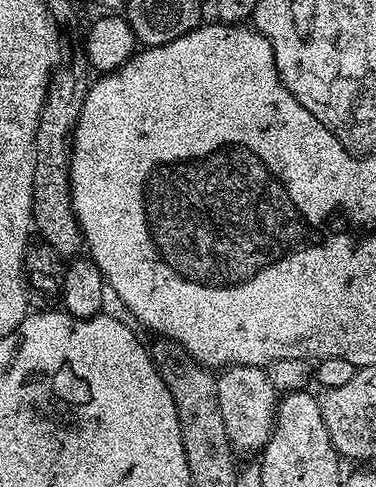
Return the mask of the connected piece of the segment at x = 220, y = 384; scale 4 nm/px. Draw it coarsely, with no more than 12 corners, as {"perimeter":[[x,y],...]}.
{"perimeter":[[222,368],[215,380],[236,452],[262,452],[277,393],[264,368]]}

